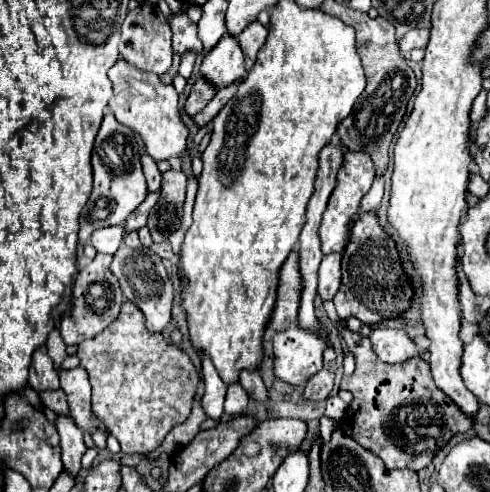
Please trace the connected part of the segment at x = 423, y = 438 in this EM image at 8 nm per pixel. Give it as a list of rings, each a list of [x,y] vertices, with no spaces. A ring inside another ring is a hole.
[[[342,320],[336,322],[336,328],[348,344],[348,350],[356,356],[354,374],[344,376],[340,382],[340,390],[348,390],[354,396],[342,420],[342,432],[380,456],[386,468],[410,468],[418,472],[432,462],[436,452],[454,434],[472,428],[472,420],[436,388],[428,362],[414,358],[404,364],[384,364],[374,354],[368,338],[350,332]]]

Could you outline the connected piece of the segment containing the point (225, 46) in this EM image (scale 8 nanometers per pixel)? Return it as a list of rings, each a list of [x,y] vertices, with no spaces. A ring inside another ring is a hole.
[[[224,34],[220,38],[220,42],[210,52],[204,54],[200,74],[216,90],[222,90],[222,88],[230,86],[232,82],[244,78],[244,74],[246,74],[244,56],[242,56],[242,50],[240,50],[236,38],[228,38],[228,34]]]

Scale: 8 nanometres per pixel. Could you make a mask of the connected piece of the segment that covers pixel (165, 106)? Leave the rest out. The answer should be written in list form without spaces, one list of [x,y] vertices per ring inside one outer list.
[[[118,60],[110,72],[108,72],[114,94],[108,100],[108,108],[116,116],[116,120],[130,130],[136,130],[146,144],[148,154],[154,160],[170,160],[180,158],[186,152],[186,138],[188,130],[180,120],[180,108],[178,108],[178,92],[172,84],[164,84],[158,76],[140,72],[136,66],[128,64],[126,60]]]

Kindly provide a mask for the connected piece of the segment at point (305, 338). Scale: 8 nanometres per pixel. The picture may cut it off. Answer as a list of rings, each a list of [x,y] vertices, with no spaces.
[[[308,330],[274,334],[274,376],[290,386],[304,386],[320,368],[324,340]]]

